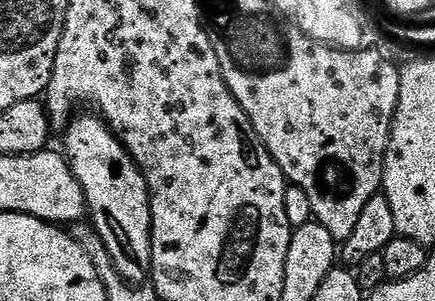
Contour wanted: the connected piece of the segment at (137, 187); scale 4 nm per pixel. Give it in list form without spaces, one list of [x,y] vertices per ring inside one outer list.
[[[91,113],[92,115],[83,115],[80,117],[72,118],[71,122],[67,125],[65,138],[67,138],[67,151],[65,150],[65,158],[71,165],[71,171],[77,177],[77,181],[83,186],[85,193],[85,201],[87,202],[87,215],[95,232],[101,237],[101,241],[105,241],[105,249],[109,249],[109,257],[113,257],[113,265],[117,269],[117,273],[121,273],[121,277],[125,277],[128,283],[136,285],[143,285],[148,282],[149,276],[153,271],[153,260],[151,258],[151,195],[147,192],[147,182],[141,173],[141,169],[131,159],[131,154],[123,147],[123,142],[111,131],[111,128],[103,122],[98,114]]]

